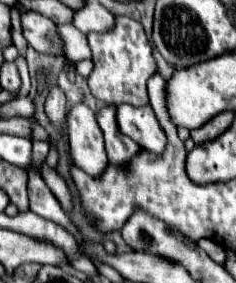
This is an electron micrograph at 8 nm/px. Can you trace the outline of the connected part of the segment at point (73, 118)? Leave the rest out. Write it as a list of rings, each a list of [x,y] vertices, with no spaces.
[[[85,103],[73,105],[69,109],[67,125],[71,157],[75,165],[93,177],[99,177],[107,165],[107,153],[95,113]]]

